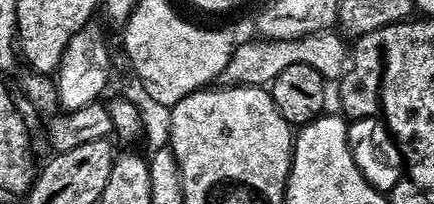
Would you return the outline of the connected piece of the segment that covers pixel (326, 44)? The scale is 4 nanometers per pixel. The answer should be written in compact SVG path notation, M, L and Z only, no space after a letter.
M322 32L319 34L304 34L301 38L291 40L256 40L257 42L238 41L233 48L231 60L227 68L223 68L219 79L221 86L260 86L268 87L283 72L283 68L291 68L291 64L307 64L315 68L326 80L340 79L347 69L346 39L340 33Z

